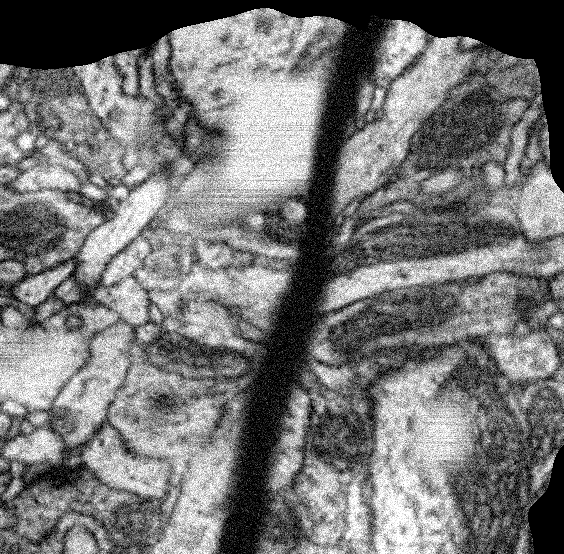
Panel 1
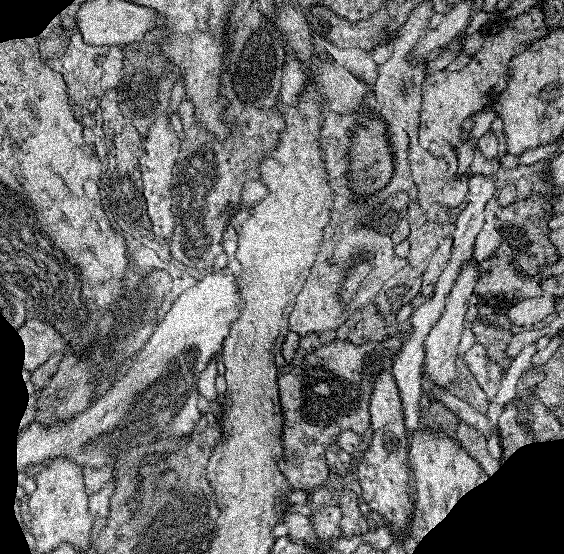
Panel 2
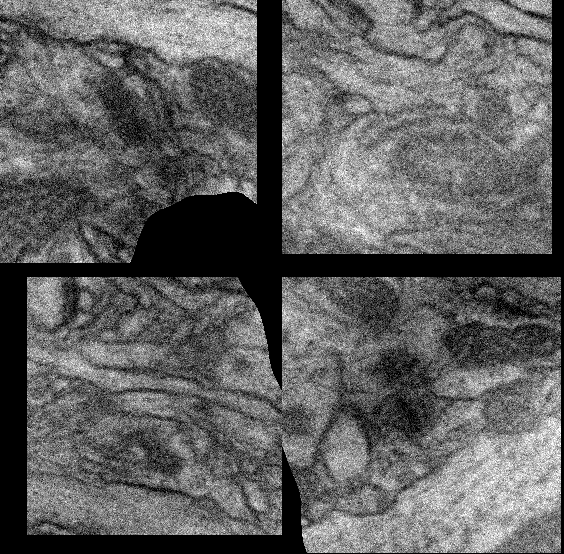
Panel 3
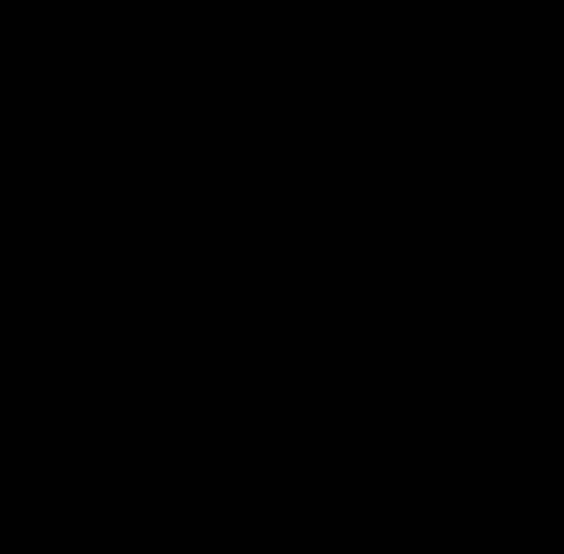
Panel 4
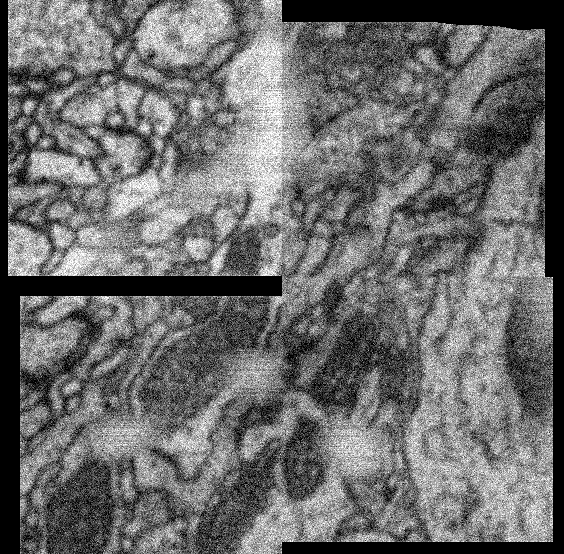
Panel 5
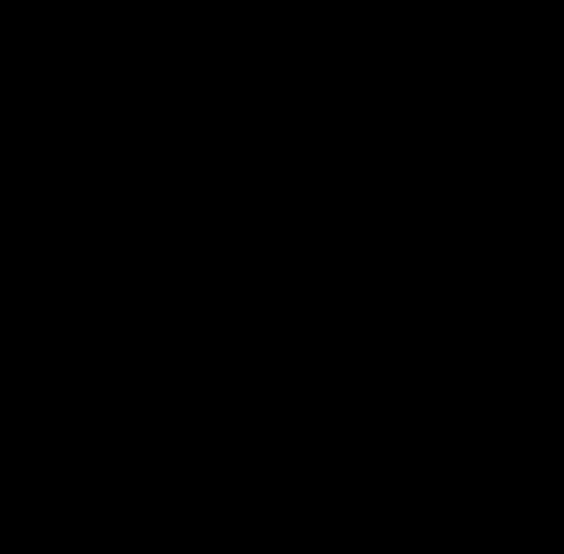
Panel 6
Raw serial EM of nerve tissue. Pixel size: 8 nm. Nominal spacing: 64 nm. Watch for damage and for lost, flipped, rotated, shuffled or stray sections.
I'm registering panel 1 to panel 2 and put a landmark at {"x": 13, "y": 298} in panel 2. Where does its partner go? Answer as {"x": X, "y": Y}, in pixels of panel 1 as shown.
{"x": 525, "y": 405}

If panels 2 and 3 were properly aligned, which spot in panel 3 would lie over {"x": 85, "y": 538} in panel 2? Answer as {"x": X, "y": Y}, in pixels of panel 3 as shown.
{"x": 241, "y": 183}

